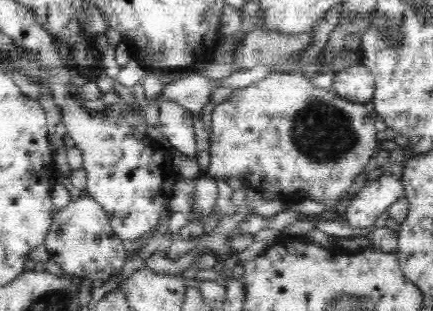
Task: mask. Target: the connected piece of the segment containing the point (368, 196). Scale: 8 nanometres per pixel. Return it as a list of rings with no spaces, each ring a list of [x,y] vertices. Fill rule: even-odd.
[[[386,172],[366,185],[351,199],[345,215],[352,227],[370,227],[392,204],[404,195],[399,174]]]

